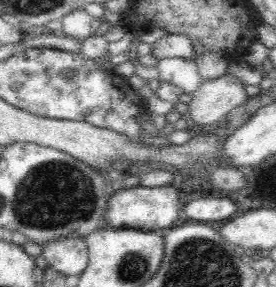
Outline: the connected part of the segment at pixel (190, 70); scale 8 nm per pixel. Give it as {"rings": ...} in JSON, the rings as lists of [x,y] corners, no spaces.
{"rings":[[[161,58],[155,69],[158,82],[170,82],[186,94],[196,92],[204,81],[194,58]]]}

